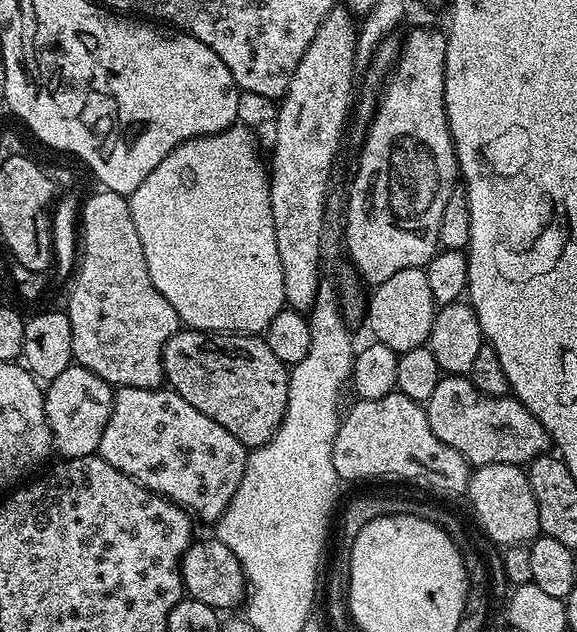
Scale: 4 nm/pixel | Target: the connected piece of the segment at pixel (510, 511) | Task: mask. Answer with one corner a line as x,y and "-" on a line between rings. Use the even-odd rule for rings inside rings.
491,463
485,467
475,468
468,477
466,499
472,502
472,511
480,522
480,527
496,543
504,543
505,548
531,544
541,534
538,521
538,501
534,489
528,480
527,470
519,463

